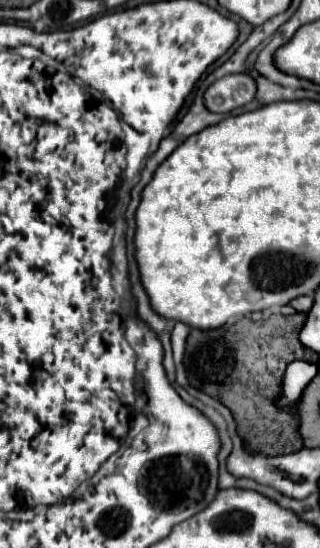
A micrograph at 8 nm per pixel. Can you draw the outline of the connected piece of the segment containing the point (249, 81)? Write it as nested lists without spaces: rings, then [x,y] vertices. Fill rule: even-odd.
[[[230,74],[216,80],[204,94],[210,112],[230,112],[248,104],[256,94],[256,80],[248,74]]]

